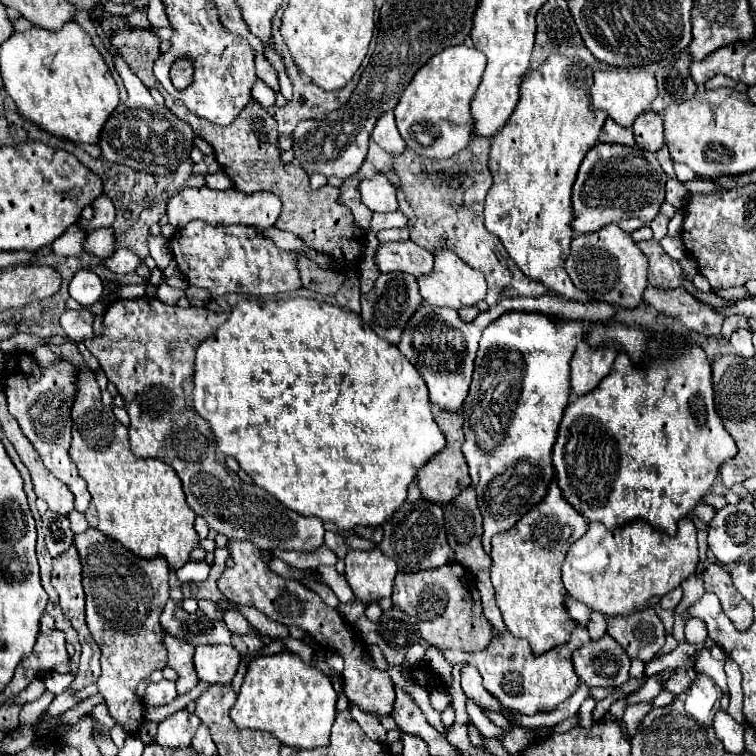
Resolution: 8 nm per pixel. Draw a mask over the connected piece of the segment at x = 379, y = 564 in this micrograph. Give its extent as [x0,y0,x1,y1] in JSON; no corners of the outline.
[344,549,398,603]

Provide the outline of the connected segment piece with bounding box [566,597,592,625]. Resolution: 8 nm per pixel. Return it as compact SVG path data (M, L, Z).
M568 597L566 605L568 605L568 613L570 613L570 615L572 615L576 621L580 621L580 623L588 625L592 611L590 611L586 605L580 605L580 603L578 603L578 601L574 601L572 597Z

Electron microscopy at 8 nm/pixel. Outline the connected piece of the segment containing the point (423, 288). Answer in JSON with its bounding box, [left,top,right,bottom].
[418,249,486,309]

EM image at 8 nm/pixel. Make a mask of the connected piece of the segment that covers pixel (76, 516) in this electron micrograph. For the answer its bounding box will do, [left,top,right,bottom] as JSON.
[68,511,90,533]

